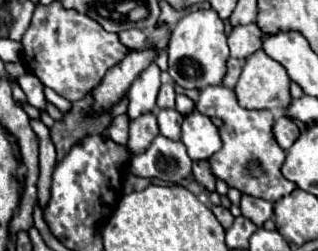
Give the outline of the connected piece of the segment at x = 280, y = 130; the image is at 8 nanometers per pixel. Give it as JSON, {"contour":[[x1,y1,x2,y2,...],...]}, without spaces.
{"contour":[[286,116,276,118,276,122,274,122,274,138,284,150,288,150,292,146,292,142,296,142,298,136,300,136,300,130,290,118,286,118]]}

